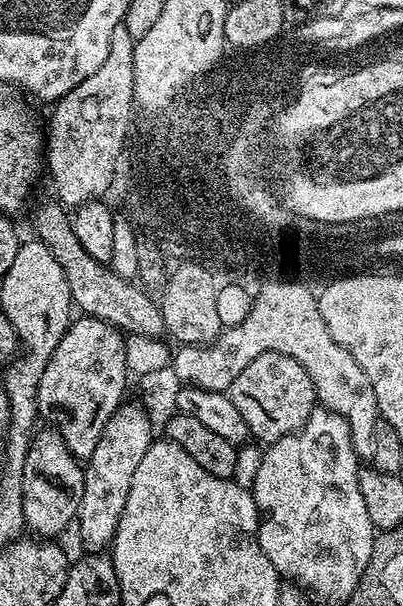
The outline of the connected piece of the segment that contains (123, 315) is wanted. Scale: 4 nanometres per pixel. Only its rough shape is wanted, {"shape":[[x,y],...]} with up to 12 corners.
{"shape":[[55,201],[34,214],[71,301],[123,333],[160,338],[159,303],[84,251]]}

